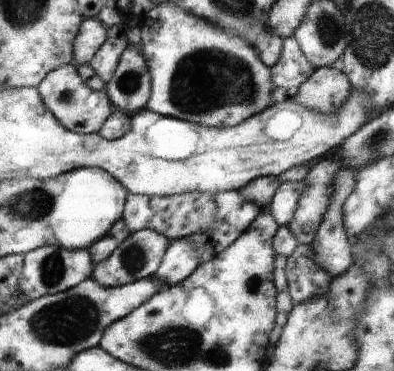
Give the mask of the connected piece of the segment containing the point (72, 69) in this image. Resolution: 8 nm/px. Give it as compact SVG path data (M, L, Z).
M75 63L57 67L40 83L37 90L40 92L45 106L53 112L53 115L65 128L69 128L72 132L98 133L112 114L112 107L110 107L110 101L108 101L104 90L92 91L82 81Z

